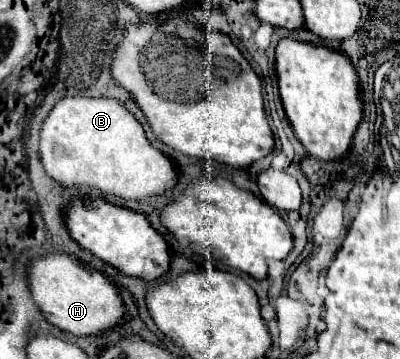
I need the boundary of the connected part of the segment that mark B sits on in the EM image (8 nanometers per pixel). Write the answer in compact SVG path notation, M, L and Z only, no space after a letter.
M66 97L54 105L40 131L40 161L46 173L64 187L92 187L122 199L142 201L152 195L164 195L176 185L174 163L154 149L136 117L116 99L108 97Z

